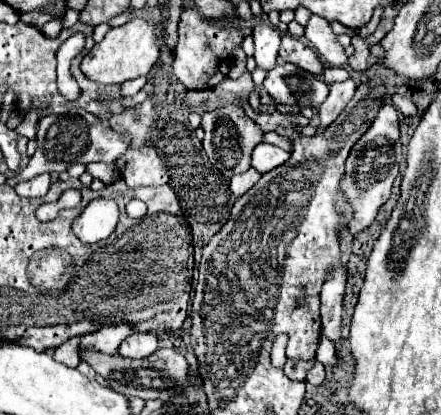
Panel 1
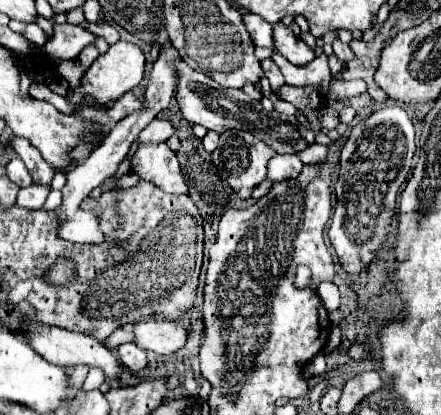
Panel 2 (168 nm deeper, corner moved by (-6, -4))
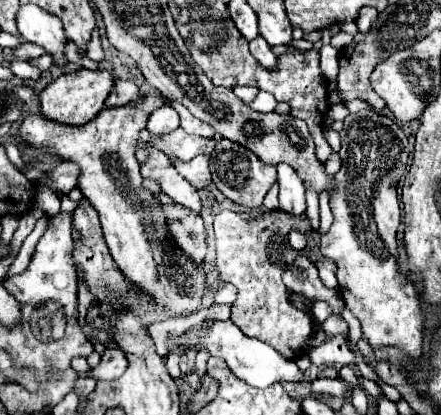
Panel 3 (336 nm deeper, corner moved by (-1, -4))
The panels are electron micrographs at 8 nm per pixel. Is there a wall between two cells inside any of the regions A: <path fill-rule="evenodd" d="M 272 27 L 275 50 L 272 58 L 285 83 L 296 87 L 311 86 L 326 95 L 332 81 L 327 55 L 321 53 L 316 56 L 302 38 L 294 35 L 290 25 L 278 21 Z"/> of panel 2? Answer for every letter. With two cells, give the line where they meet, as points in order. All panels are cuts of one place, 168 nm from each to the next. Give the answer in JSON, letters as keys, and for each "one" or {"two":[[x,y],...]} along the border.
{"A":{"two":[[275,52],[295,65],[304,65],[315,55]]}}

